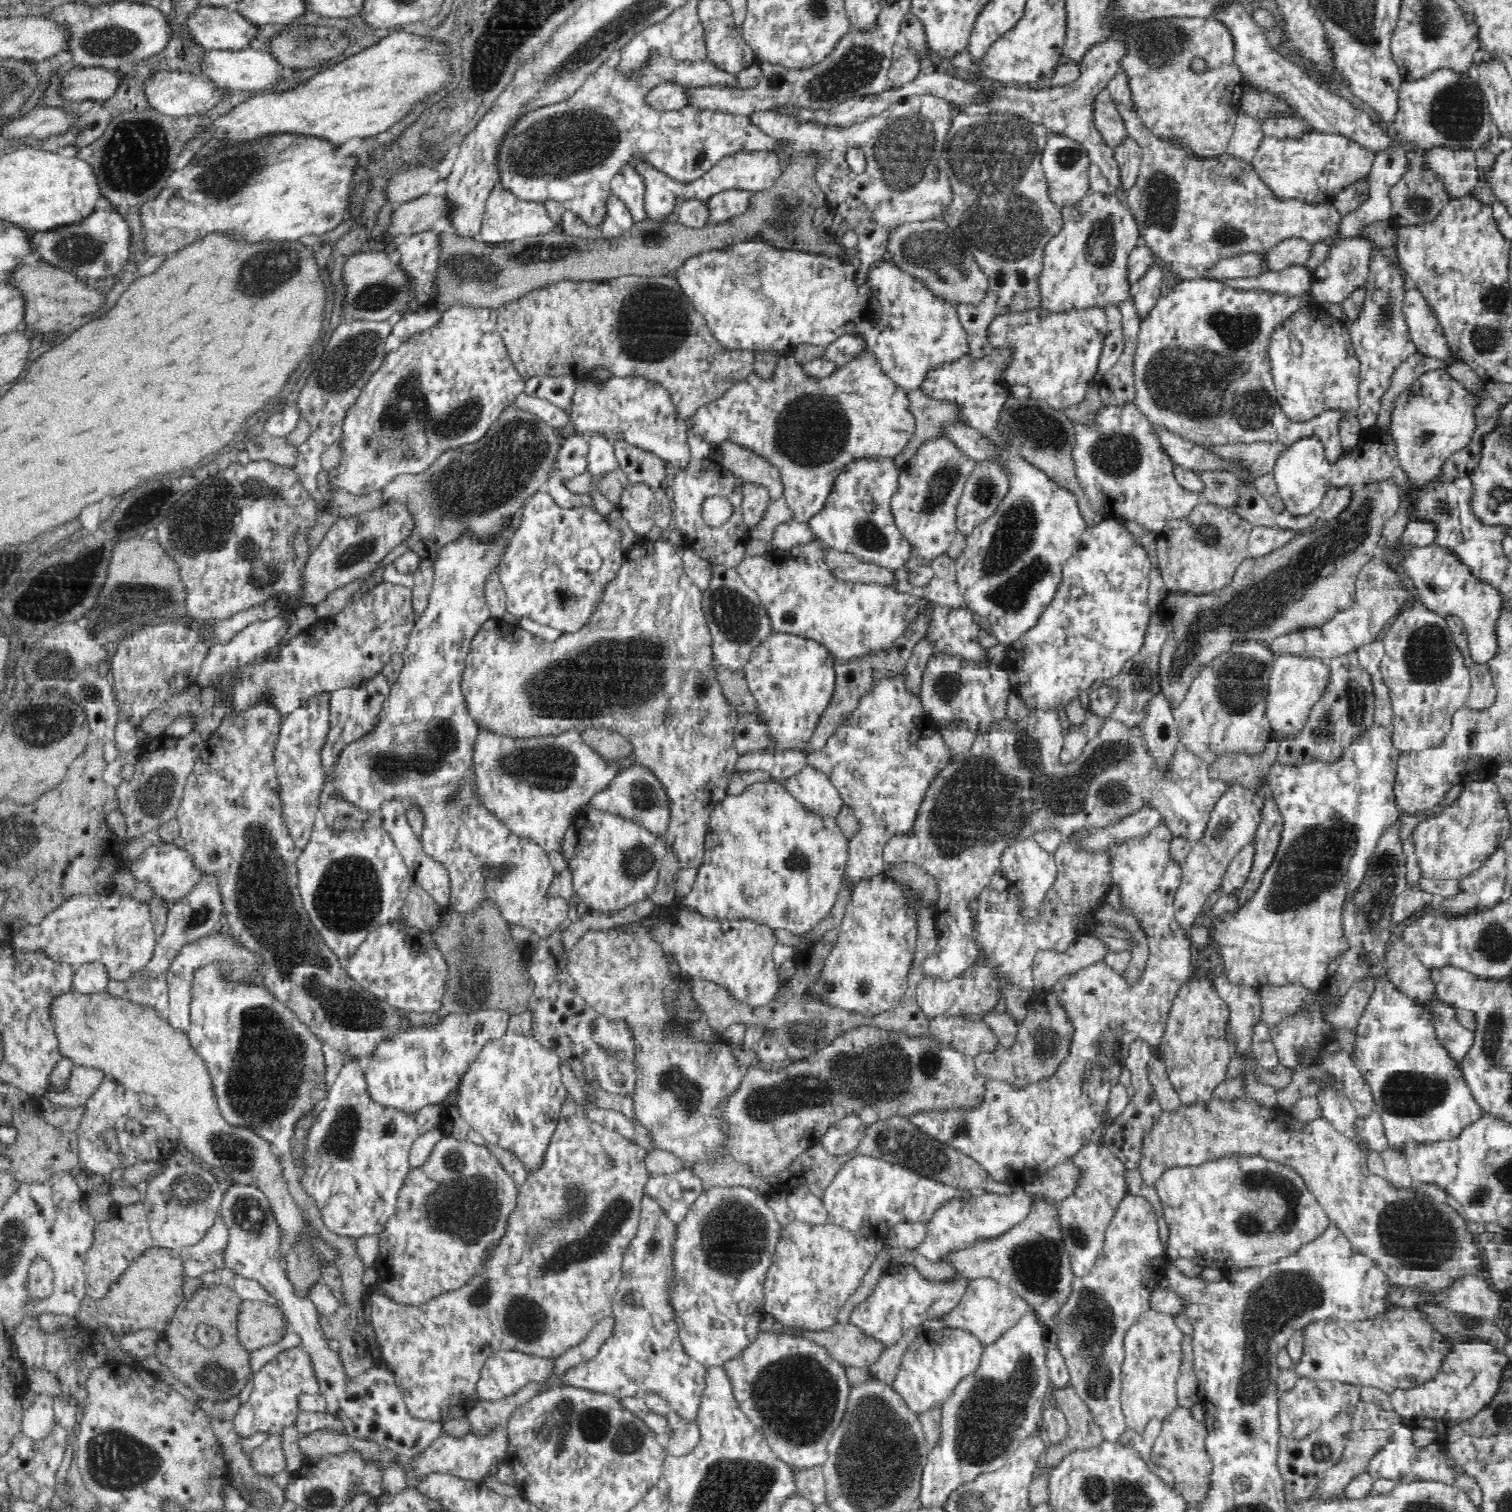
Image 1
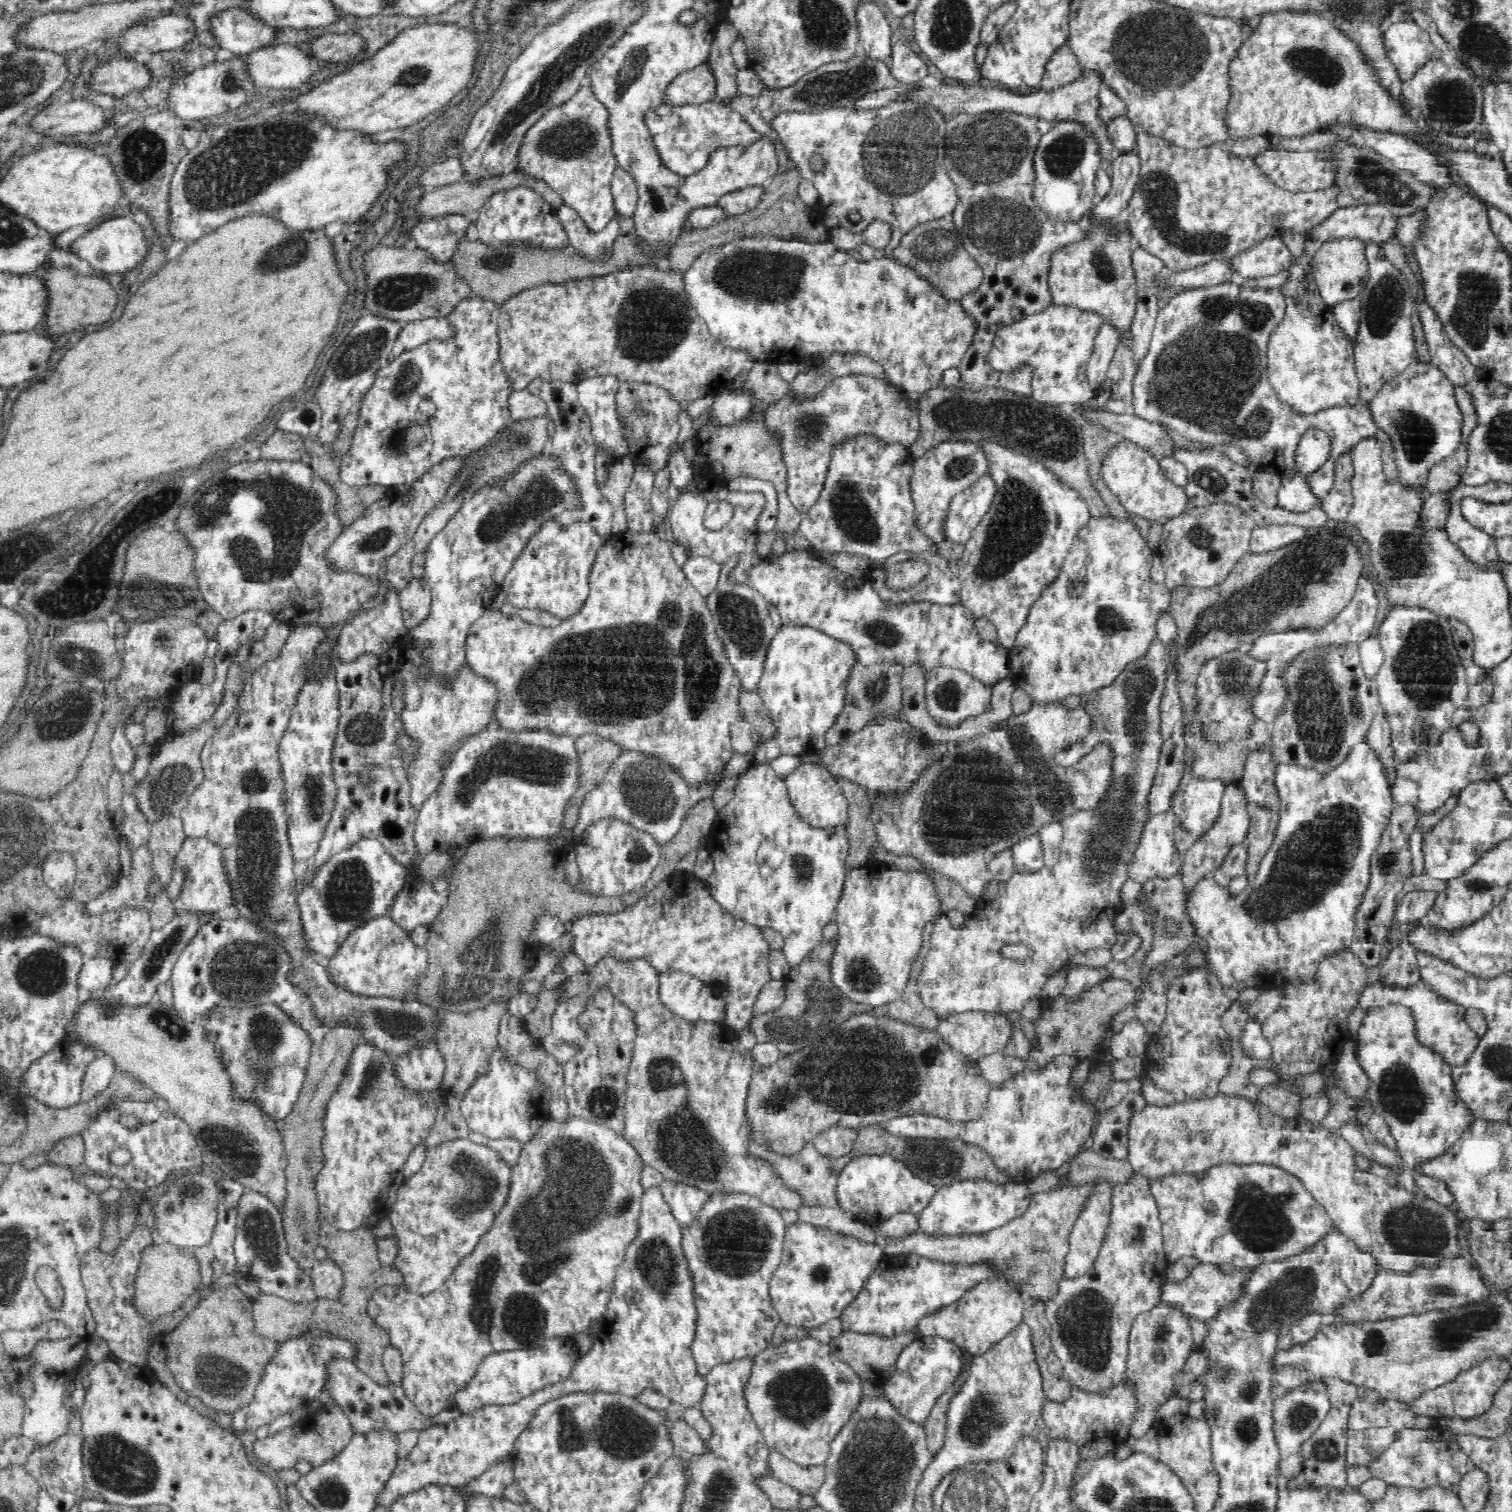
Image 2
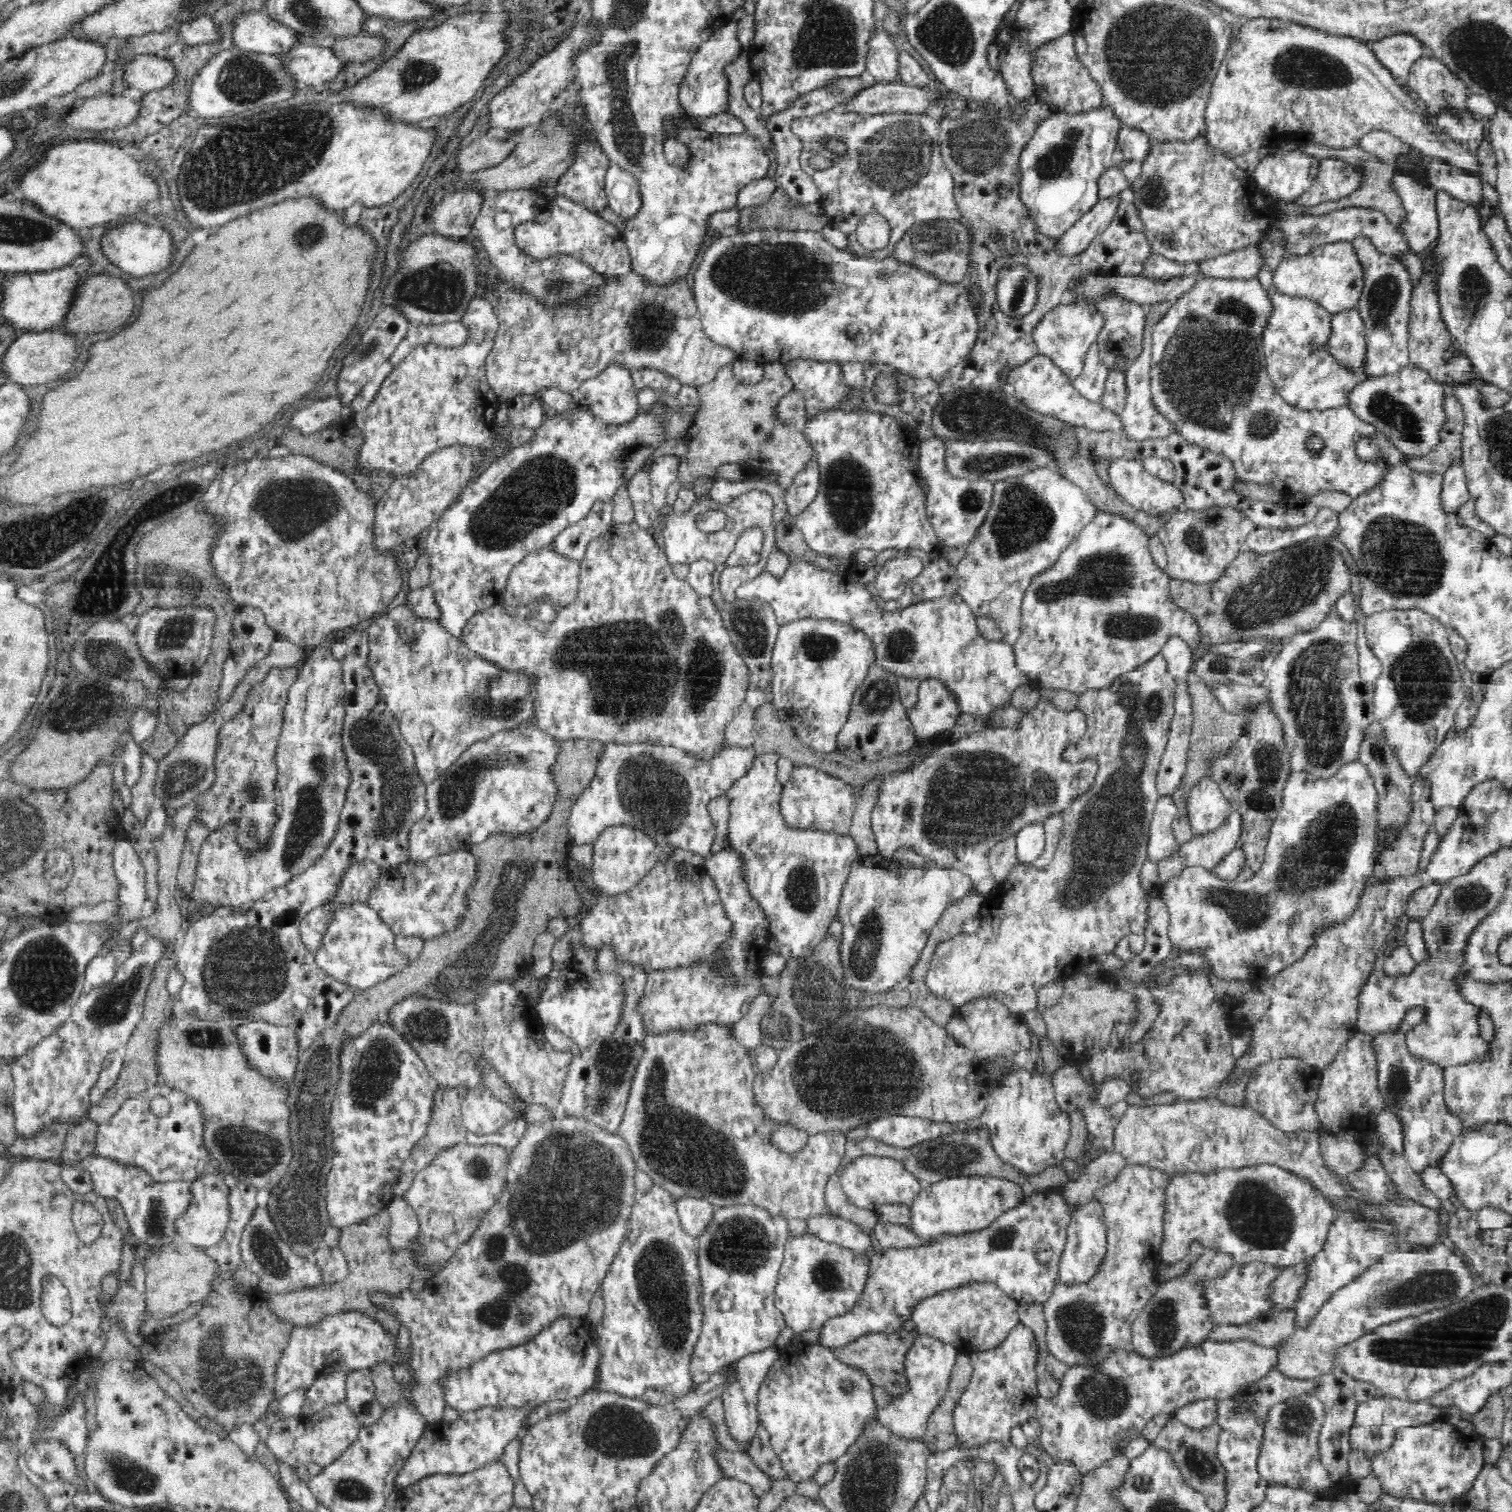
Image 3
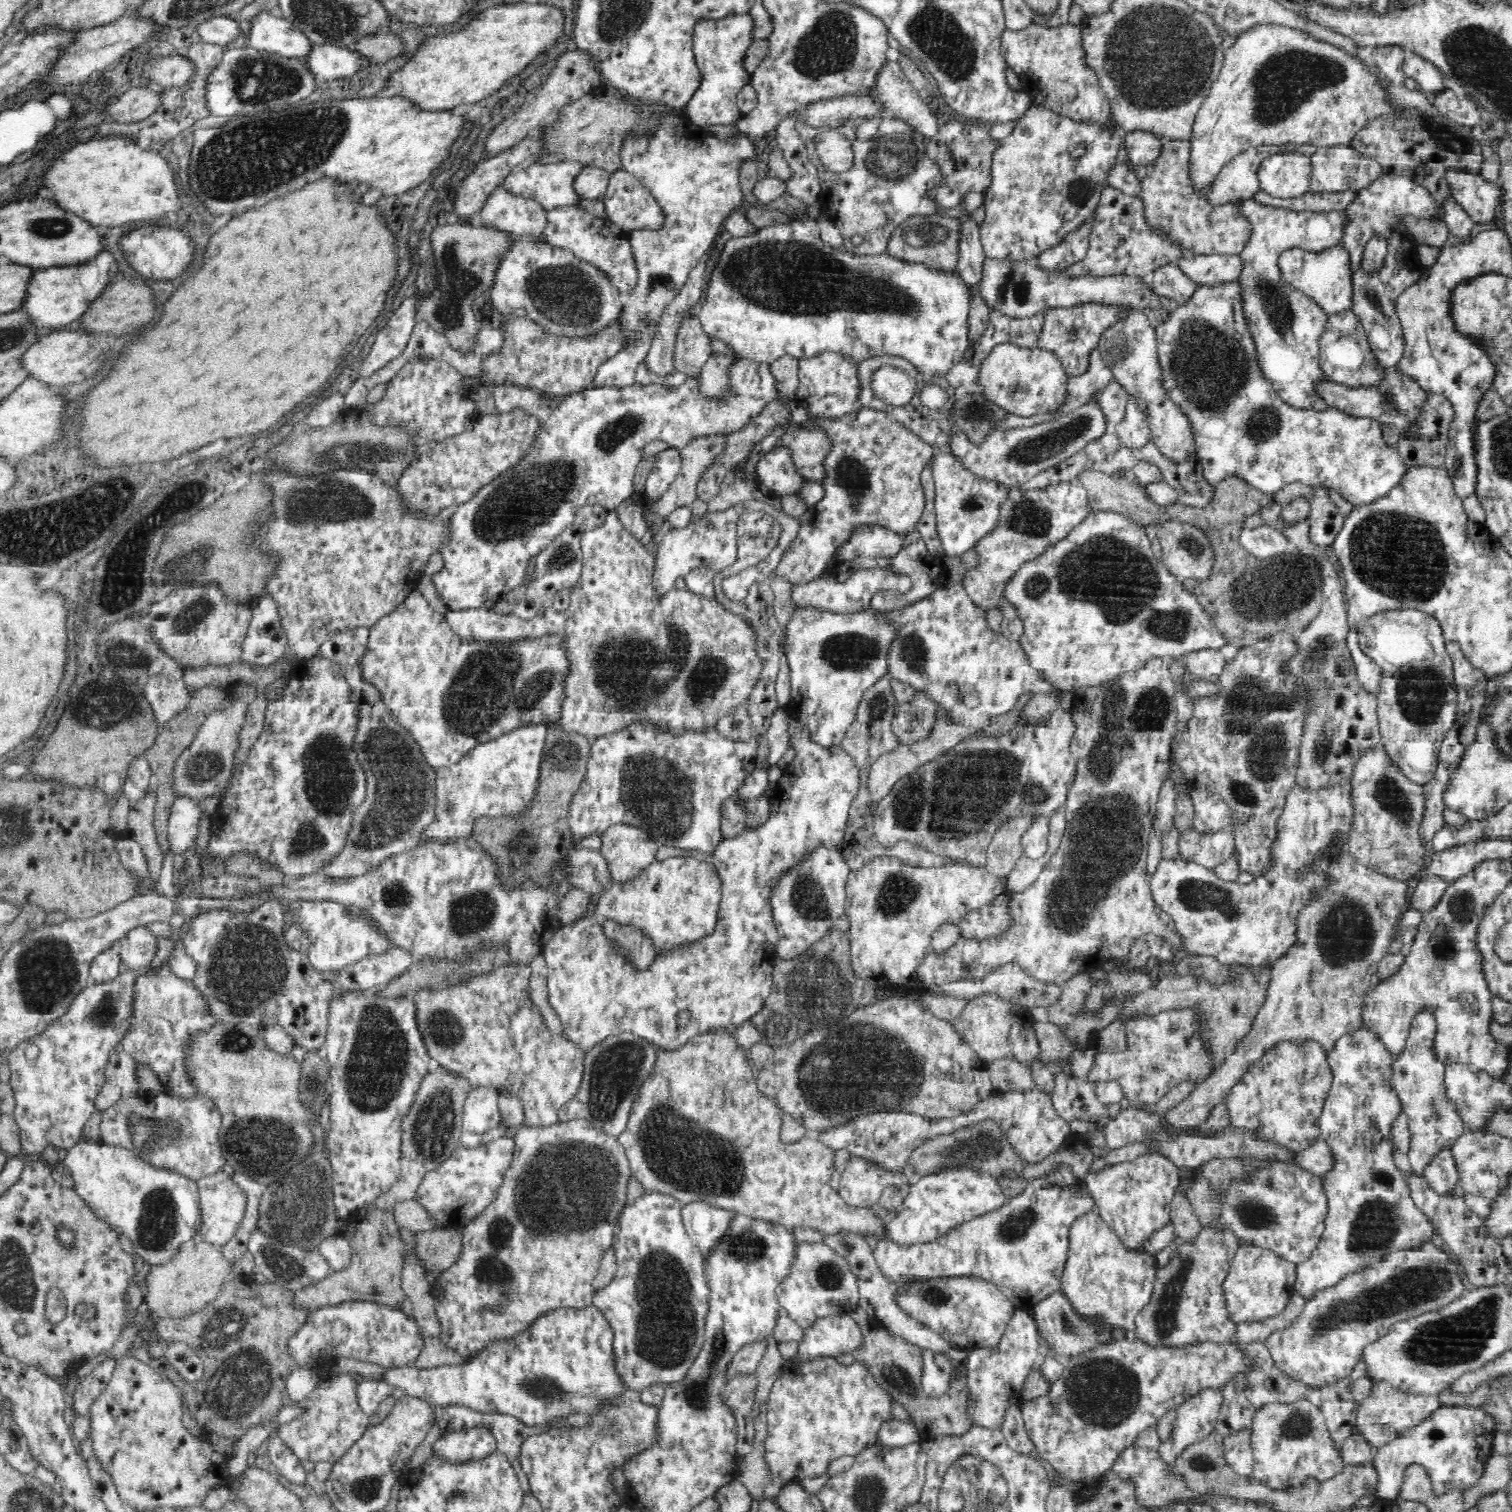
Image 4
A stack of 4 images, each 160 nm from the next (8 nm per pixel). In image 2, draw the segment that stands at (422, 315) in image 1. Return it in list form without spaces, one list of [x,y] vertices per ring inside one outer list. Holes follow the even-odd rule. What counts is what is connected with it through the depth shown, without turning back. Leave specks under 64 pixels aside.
[[[446,317],[410,321],[402,325],[392,347],[391,355],[398,358],[402,352],[412,350],[429,340],[448,340],[450,336],[452,336],[452,330],[448,326]]]

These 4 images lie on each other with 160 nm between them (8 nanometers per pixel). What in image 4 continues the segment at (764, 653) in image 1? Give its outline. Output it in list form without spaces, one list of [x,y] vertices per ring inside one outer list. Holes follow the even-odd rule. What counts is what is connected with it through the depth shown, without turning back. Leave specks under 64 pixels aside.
[[[818,608],[796,609],[785,624],[780,639],[781,652],[790,672],[790,702],[784,710],[800,719],[810,740],[825,750],[837,748],[854,723],[864,692],[888,675],[888,648],[893,628],[876,611],[852,616]]]

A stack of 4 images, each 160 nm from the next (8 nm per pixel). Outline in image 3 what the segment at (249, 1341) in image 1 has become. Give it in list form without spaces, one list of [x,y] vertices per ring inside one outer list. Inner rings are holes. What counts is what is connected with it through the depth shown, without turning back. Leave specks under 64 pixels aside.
[[[383,1209],[378,1212],[378,1215],[372,1215],[364,1223],[341,1228],[337,1247],[348,1262],[349,1274],[346,1279],[330,1284],[329,1287],[320,1284],[318,1287],[304,1291],[269,1294],[267,1298],[269,1311],[281,1322],[291,1324],[293,1328],[313,1327],[314,1324],[320,1324],[322,1320],[330,1316],[341,1315],[342,1312],[359,1312],[378,1323],[384,1332],[397,1335],[401,1324],[396,1322],[393,1316],[374,1307],[369,1301],[369,1296],[376,1291],[397,1295],[405,1289],[410,1289],[416,1280],[428,1280],[433,1274],[418,1269],[413,1256],[410,1255],[409,1243],[402,1251],[392,1252],[389,1249],[387,1232],[390,1225],[389,1212]],[[380,1361],[370,1366],[369,1373],[373,1380],[376,1397],[385,1408],[390,1409],[400,1402],[400,1385],[394,1378],[395,1367],[386,1361]]]

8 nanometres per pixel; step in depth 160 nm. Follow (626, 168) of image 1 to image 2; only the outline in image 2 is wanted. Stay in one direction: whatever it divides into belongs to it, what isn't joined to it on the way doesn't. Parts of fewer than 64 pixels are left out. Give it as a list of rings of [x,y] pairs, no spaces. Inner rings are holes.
[[[624,168],[614,172],[611,192],[617,213],[632,219],[638,209],[639,194],[635,179]]]

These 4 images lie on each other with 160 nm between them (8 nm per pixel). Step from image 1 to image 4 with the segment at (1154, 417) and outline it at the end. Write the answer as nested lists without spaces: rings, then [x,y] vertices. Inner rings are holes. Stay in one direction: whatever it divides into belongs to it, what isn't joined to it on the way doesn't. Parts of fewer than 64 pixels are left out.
[[[1236,279],[1228,282],[1221,282],[1217,285],[1199,285],[1194,289],[1186,304],[1179,304],[1166,322],[1155,324],[1154,333],[1156,340],[1155,358],[1158,359],[1159,370],[1161,371],[1161,387],[1167,392],[1170,402],[1173,402],[1183,412],[1190,423],[1192,438],[1196,448],[1196,456],[1202,467],[1208,483],[1217,484],[1218,481],[1227,476],[1234,475],[1244,479],[1254,488],[1257,488],[1261,495],[1270,496],[1278,490],[1282,490],[1286,484],[1306,484],[1306,486],[1326,486],[1334,489],[1340,496],[1348,499],[1353,505],[1363,505],[1382,498],[1406,472],[1406,465],[1396,448],[1384,442],[1381,424],[1371,418],[1358,418],[1345,413],[1338,408],[1327,408],[1323,411],[1304,410],[1291,407],[1290,404],[1280,400],[1278,393],[1274,390],[1272,383],[1268,380],[1258,366],[1256,343],[1252,331],[1250,331],[1249,321],[1245,316],[1244,287],[1242,281]]]

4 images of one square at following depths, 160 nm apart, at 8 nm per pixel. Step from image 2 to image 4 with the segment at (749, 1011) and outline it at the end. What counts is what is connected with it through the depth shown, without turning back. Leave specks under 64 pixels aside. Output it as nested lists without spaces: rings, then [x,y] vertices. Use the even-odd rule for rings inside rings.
[[[680,856],[655,860],[630,882],[610,883],[595,898],[590,914],[601,923],[611,920],[620,927],[634,928],[651,942],[655,954],[662,956],[712,936],[721,898],[721,880],[710,860]]]

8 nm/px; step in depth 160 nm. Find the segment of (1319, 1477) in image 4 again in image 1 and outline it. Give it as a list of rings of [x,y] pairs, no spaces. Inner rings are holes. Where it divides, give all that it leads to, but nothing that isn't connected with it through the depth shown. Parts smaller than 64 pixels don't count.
[[[1300,1377],[1293,1388],[1279,1393],[1279,1433],[1290,1438],[1301,1439],[1313,1433],[1319,1426],[1342,1412],[1352,1417],[1358,1409],[1360,1389],[1342,1381]]]

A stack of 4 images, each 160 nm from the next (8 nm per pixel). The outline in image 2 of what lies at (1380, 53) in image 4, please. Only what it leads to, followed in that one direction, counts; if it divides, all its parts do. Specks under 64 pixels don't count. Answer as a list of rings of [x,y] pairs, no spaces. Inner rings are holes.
[[[1414,19],[1391,24],[1384,32],[1384,44],[1403,81],[1410,80],[1430,61],[1442,58],[1442,51],[1430,39],[1428,30],[1422,30]]]

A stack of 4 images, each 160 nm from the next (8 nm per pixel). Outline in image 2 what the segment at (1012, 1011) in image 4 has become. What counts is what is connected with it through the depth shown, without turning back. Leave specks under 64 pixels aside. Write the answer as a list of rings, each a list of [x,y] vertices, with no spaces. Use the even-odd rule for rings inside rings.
[[[964,1012],[948,1014],[940,1019],[935,1031],[952,1051],[966,1055],[968,1059],[978,1061],[982,1057],[1001,1055],[1009,1039],[1012,1023],[1002,1013]]]

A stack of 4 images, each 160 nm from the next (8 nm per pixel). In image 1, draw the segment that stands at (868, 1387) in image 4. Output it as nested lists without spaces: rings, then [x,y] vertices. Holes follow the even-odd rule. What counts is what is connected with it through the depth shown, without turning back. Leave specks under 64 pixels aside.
[[[758,1331],[746,1348],[725,1360],[721,1367],[732,1387],[738,1409],[766,1437],[774,1454],[800,1469],[821,1469],[829,1458],[827,1446],[846,1412],[849,1383],[842,1364],[836,1362],[819,1344],[792,1333]]]

